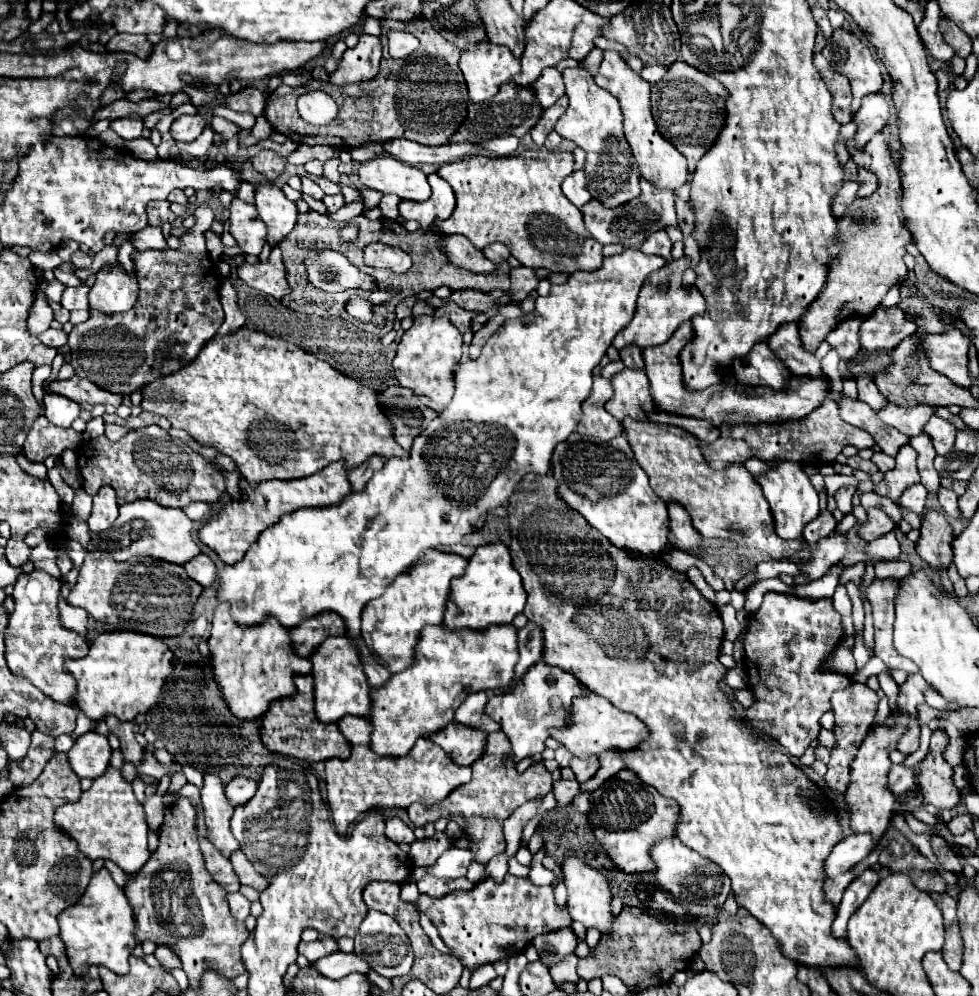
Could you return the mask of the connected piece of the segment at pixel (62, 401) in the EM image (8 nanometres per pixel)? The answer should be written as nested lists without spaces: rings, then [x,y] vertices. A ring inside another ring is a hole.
[[[44,396],[44,416],[54,424],[68,428],[80,414],[80,404],[66,400],[64,396]]]

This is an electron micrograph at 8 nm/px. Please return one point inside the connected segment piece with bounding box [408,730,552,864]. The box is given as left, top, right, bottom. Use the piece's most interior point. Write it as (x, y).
(495, 790)

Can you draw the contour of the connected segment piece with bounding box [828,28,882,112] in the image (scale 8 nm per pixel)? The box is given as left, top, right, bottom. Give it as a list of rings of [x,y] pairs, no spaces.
[[[836,28],[828,42],[828,60],[836,72],[848,76],[852,84],[852,112],[860,108],[860,100],[866,94],[878,92],[882,88],[880,66],[870,52],[870,48],[852,32]]]

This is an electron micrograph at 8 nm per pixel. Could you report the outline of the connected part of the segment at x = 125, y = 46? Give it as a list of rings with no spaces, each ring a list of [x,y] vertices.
[[[116,34],[106,44],[106,52],[130,52],[130,54],[146,58],[152,52],[152,44],[146,40],[146,36]]]

